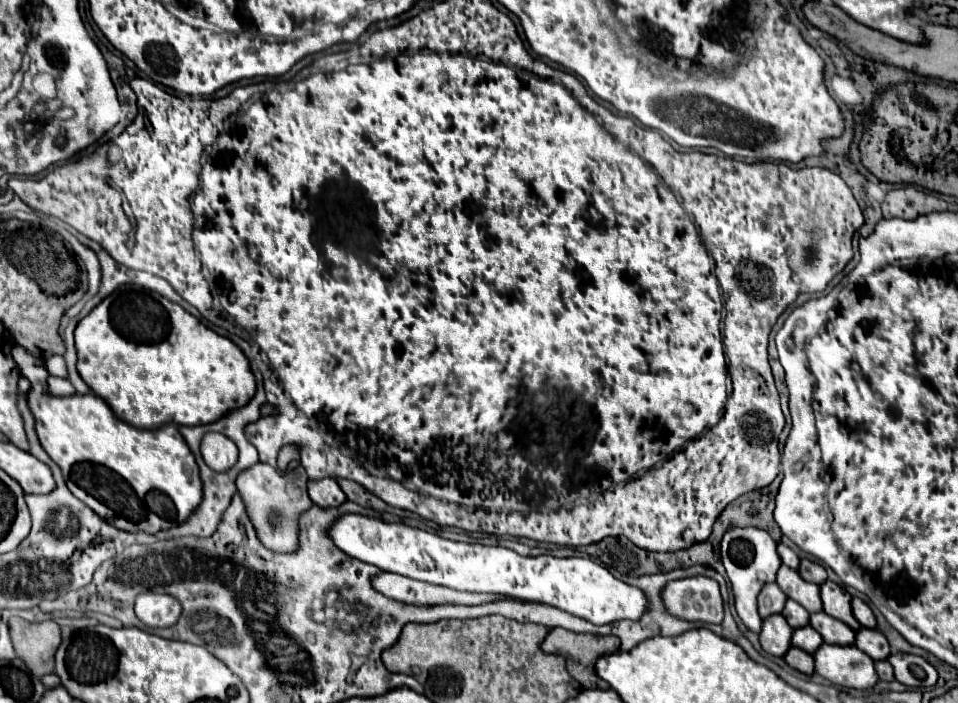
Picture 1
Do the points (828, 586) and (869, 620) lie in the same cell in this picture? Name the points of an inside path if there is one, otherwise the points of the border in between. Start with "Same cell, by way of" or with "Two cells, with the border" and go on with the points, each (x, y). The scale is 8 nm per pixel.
Two cells, with the border (852, 597), (851, 605), (853, 615), (862, 626)

